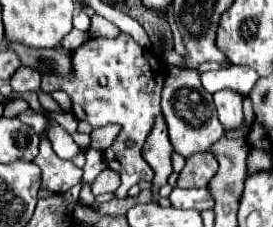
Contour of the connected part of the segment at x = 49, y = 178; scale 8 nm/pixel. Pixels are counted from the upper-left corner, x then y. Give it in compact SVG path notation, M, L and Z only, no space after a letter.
M48 138L40 140L40 152L34 158L34 164L42 170L42 188L50 192L68 192L72 186L82 182L82 170L70 160L60 160Z

